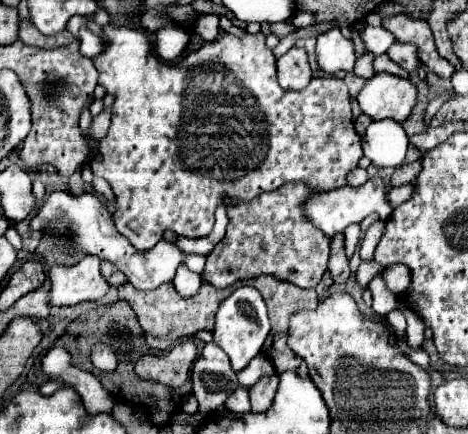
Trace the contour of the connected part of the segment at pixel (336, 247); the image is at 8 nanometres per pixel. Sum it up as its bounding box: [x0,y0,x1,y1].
[329,233,349,283]

